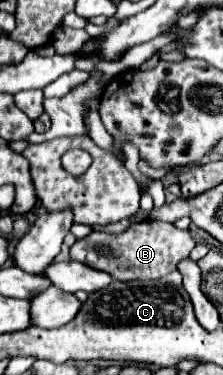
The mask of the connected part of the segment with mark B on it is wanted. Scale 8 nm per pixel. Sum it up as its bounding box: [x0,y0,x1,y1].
[70,221,194,281]

